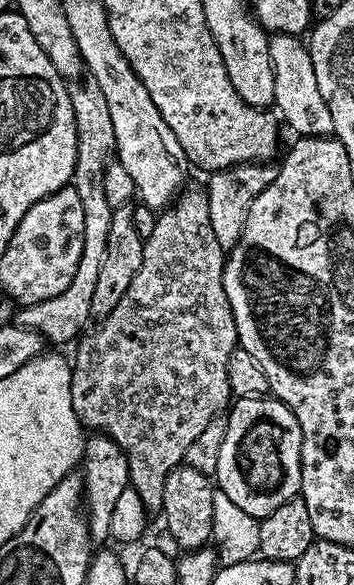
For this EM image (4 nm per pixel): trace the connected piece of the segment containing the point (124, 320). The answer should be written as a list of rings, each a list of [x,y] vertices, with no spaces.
[[[182,188],[175,200],[164,211],[157,213],[155,231],[151,237],[144,240],[143,263],[139,271],[135,271],[135,279],[123,294],[123,299],[115,303],[115,307],[106,317],[96,322],[97,329],[90,328],[76,342],[77,354],[72,354],[71,364],[71,407],[75,407],[75,415],[82,426],[93,433],[104,433],[127,455],[127,471],[129,472],[129,488],[134,489],[142,500],[142,506],[147,511],[160,510],[163,503],[163,483],[171,471],[182,464],[187,455],[187,447],[195,443],[198,435],[230,404],[231,394],[227,383],[227,363],[233,350],[238,348],[235,319],[231,315],[231,303],[227,303],[227,291],[223,287],[223,271],[225,270],[226,250],[221,248],[219,239],[215,239],[215,231],[211,231],[211,217],[207,211],[207,195],[204,188]]]

